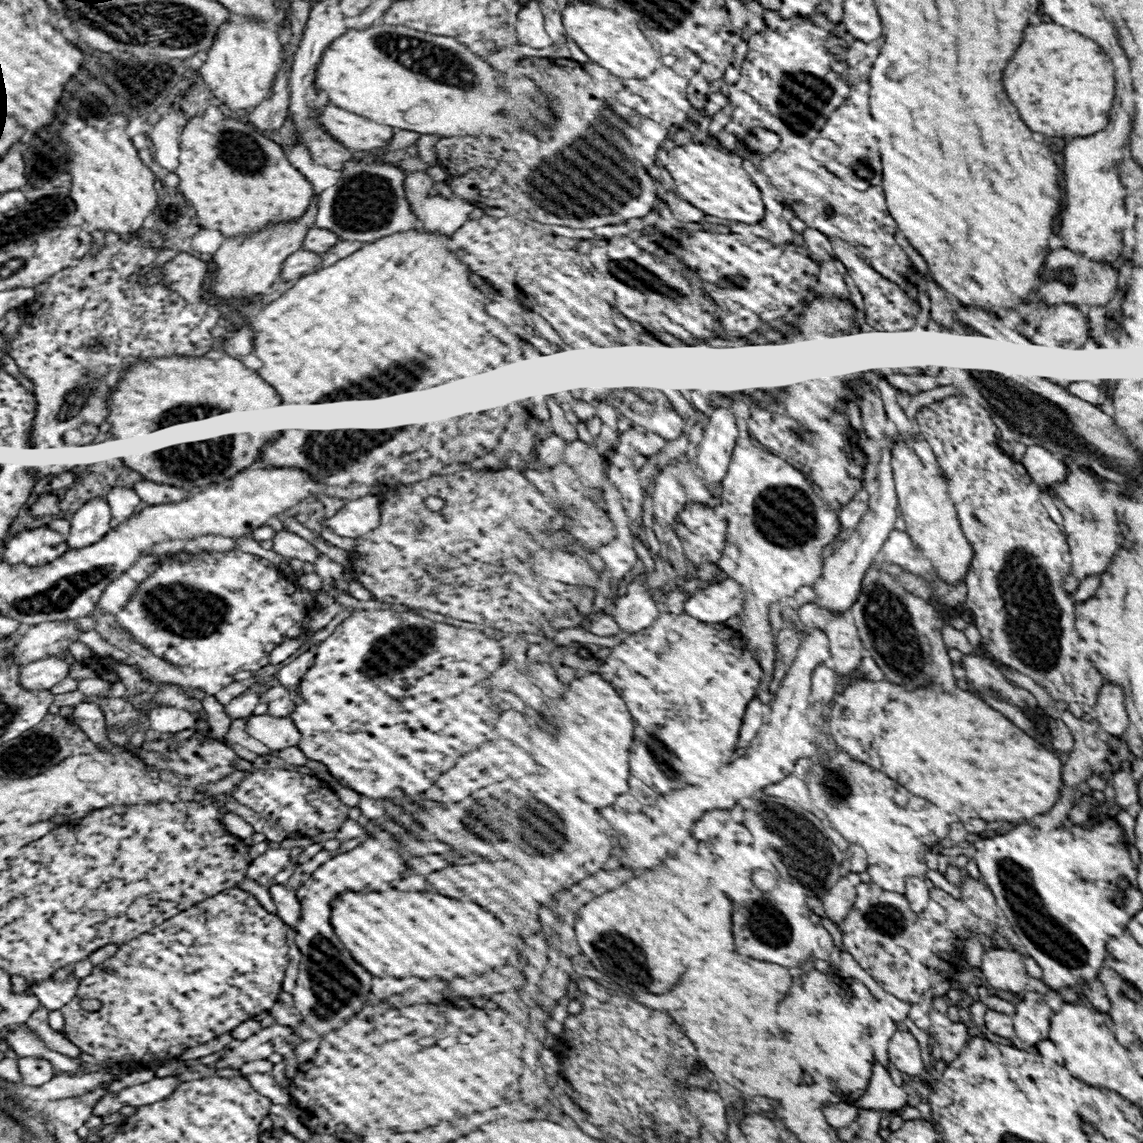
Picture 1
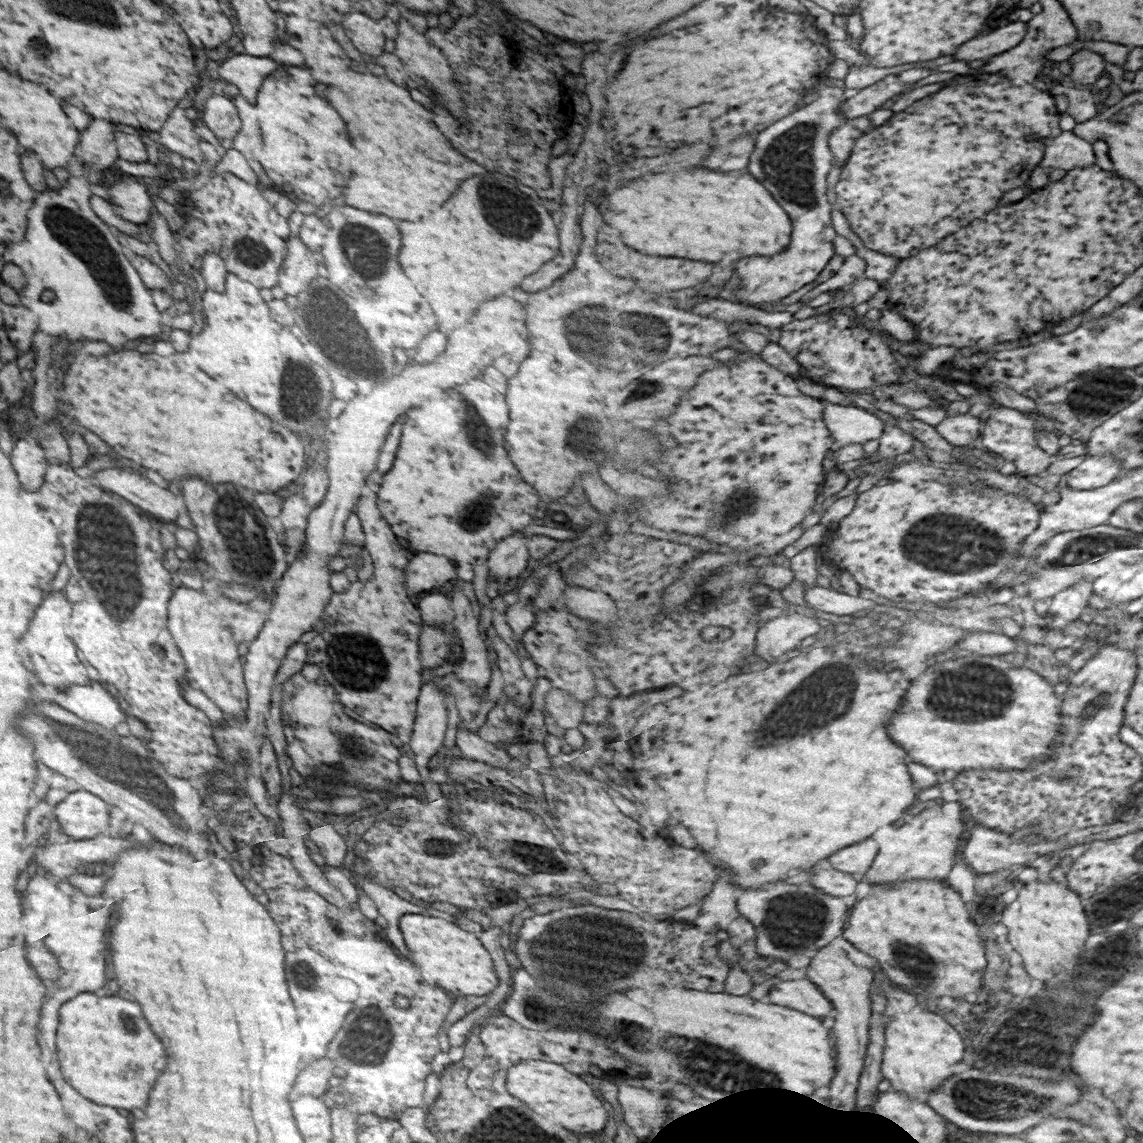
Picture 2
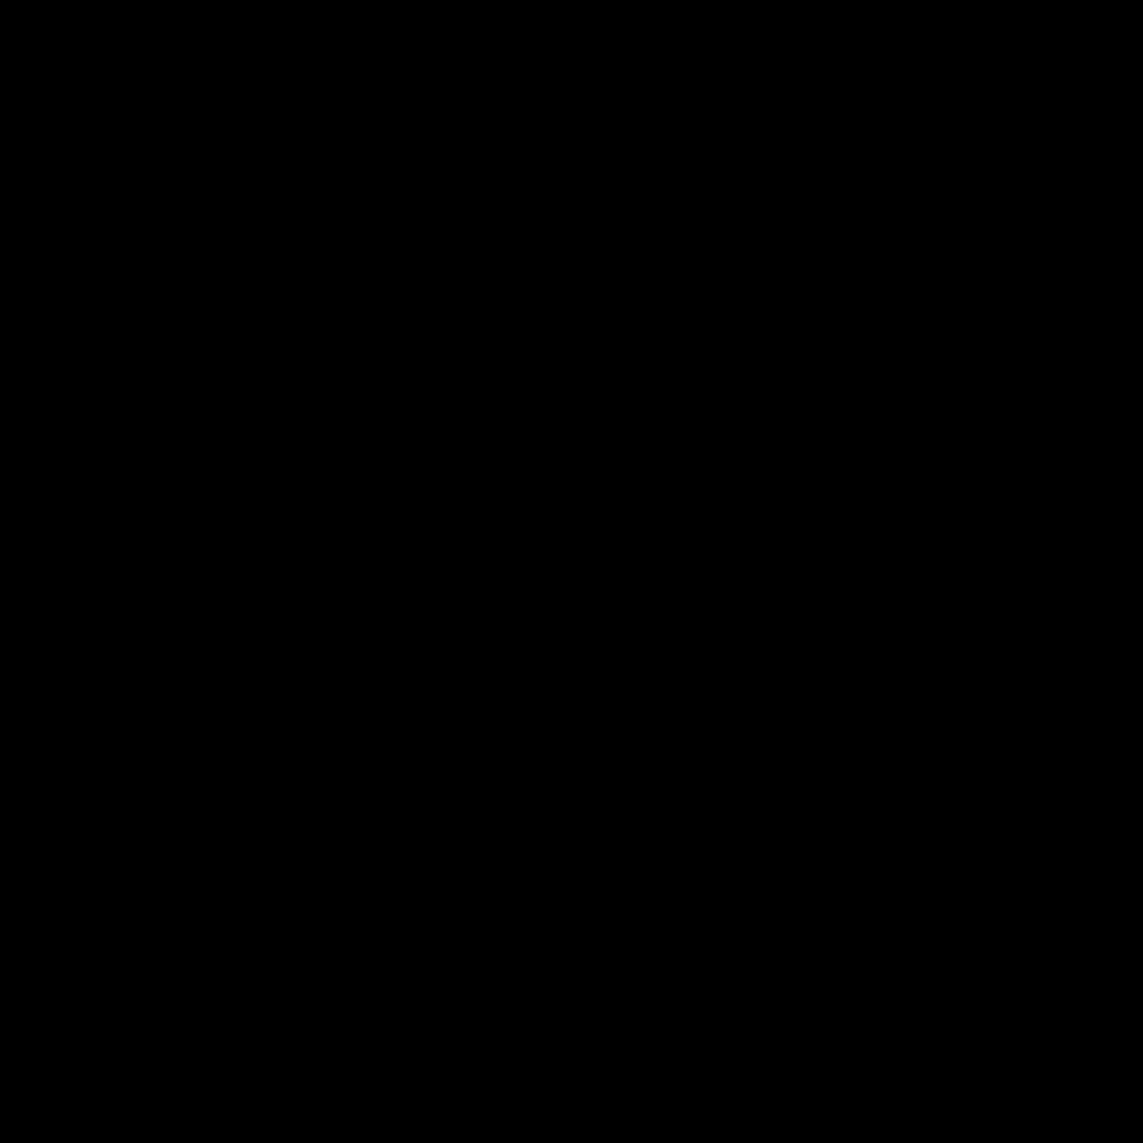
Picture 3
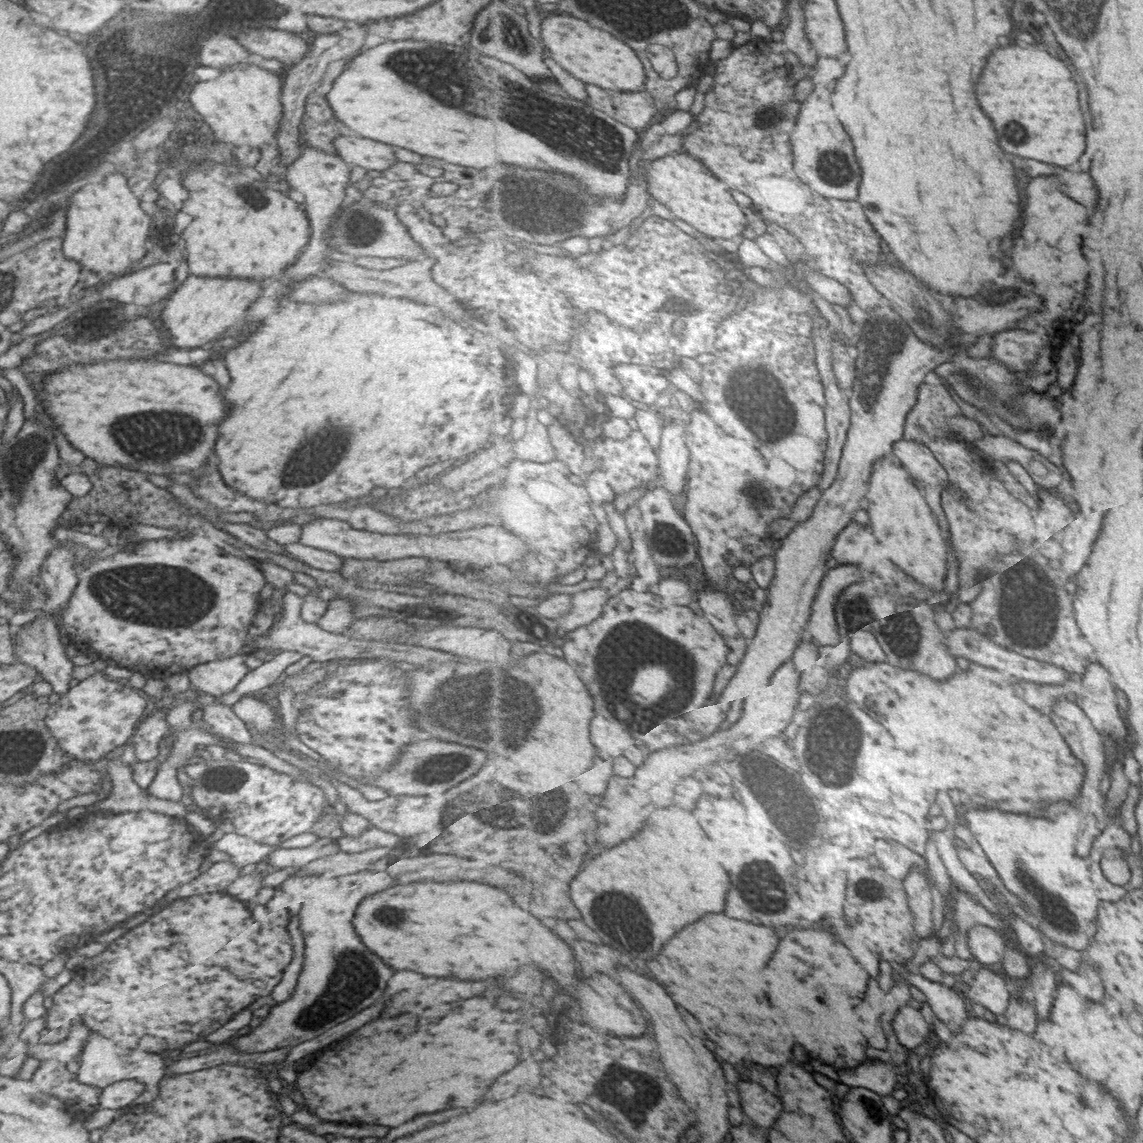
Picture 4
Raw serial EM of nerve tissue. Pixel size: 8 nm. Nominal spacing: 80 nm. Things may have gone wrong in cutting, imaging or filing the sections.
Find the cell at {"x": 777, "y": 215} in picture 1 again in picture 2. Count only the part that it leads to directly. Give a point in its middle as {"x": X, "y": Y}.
{"x": 389, "y": 905}

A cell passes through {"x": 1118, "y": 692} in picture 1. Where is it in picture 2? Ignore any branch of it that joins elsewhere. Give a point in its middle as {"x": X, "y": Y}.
{"x": 27, "y": 462}

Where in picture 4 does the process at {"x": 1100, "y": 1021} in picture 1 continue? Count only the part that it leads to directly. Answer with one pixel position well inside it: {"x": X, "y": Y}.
{"x": 1094, "y": 1043}

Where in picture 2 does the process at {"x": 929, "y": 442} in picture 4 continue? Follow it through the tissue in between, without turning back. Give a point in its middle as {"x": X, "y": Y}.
{"x": 113, "y": 550}

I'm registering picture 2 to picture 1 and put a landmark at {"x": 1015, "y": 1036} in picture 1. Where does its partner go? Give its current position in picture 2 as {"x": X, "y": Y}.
{"x": 107, "y": 131}

